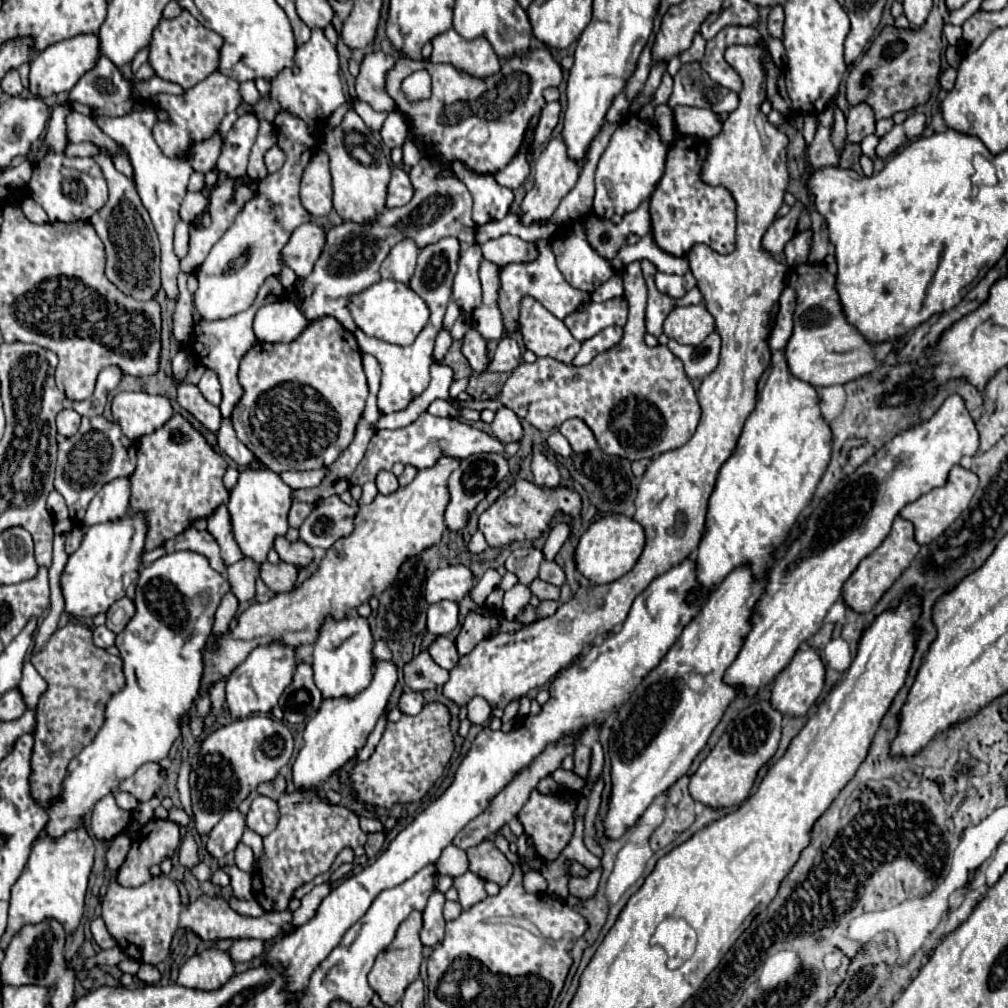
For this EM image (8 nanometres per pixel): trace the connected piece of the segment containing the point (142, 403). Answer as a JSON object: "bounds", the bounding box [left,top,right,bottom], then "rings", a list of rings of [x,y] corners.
{"bounds":[111,391,173,441],"rings":[[[121,391],[111,401],[111,413],[121,431],[131,441],[137,441],[139,437],[159,429],[173,415],[173,407],[165,395]]]}

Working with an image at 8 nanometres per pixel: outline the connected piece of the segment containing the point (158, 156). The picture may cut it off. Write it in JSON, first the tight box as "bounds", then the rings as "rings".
{"bounds":[95,109,193,301],"rings":[[[143,109],[143,111],[135,111],[123,117],[97,117],[95,123],[103,129],[103,133],[107,133],[131,159],[133,165],[133,183],[135,189],[145,205],[145,209],[151,215],[151,221],[155,225],[155,231],[159,235],[159,243],[161,243],[161,281],[163,281],[163,289],[167,293],[169,299],[177,301],[179,299],[179,289],[177,289],[177,275],[179,275],[179,257],[173,251],[173,229],[175,223],[179,221],[179,205],[185,197],[187,191],[187,181],[189,175],[193,173],[193,167],[189,165],[189,161],[185,157],[167,157],[163,155],[163,151],[157,147],[151,129],[157,123],[157,115],[153,109]]]}

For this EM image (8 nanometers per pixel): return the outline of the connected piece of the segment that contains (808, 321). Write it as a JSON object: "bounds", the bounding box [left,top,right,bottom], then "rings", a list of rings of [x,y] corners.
{"bounds":[787,263,905,387],"rings":[[[805,263],[793,267],[789,273],[789,287],[793,287],[797,293],[797,309],[793,313],[795,329],[787,343],[787,363],[795,377],[815,387],[847,383],[873,373],[885,363],[889,353],[903,349],[905,337],[869,343],[859,329],[847,321],[835,289],[835,275],[831,275],[823,263]]]}

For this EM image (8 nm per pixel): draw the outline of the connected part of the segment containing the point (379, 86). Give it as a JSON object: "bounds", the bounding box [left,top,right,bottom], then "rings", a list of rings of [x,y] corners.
{"bounds":[357,51,395,111],"rings":[[[383,51],[369,53],[361,63],[361,71],[357,77],[357,99],[369,103],[375,111],[395,109],[395,101],[391,101],[391,95],[385,89],[391,65],[395,65],[395,57]]]}

